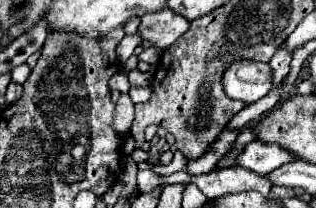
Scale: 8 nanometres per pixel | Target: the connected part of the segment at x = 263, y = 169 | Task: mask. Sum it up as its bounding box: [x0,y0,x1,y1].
[235,143,293,175]

